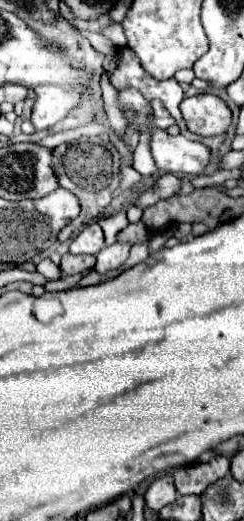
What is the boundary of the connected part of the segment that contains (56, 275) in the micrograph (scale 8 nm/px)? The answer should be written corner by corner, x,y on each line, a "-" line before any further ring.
42,260
38,266
36,266
36,272
40,272
46,280
60,280
60,278
64,278
64,274
62,274
62,270
52,262
52,260

